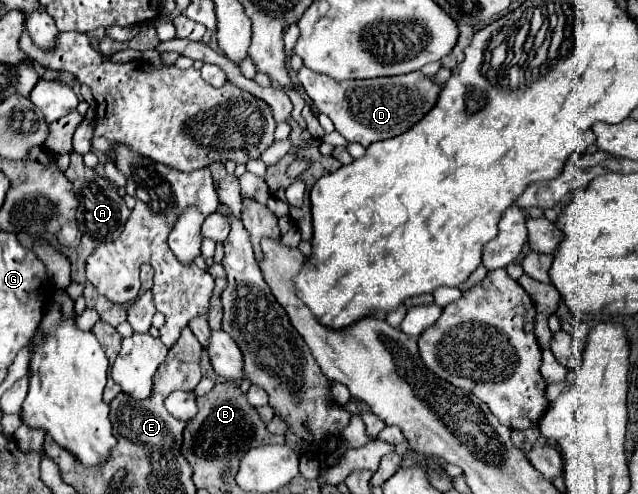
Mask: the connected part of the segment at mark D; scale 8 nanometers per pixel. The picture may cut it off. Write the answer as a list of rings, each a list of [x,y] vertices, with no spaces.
[[[307,67],[297,71],[297,79],[315,105],[317,113],[329,115],[335,129],[349,141],[357,141],[363,147],[395,137],[413,127],[437,101],[441,87],[423,73],[407,73],[397,77],[375,77],[363,81],[335,81],[327,75],[313,73]]]

